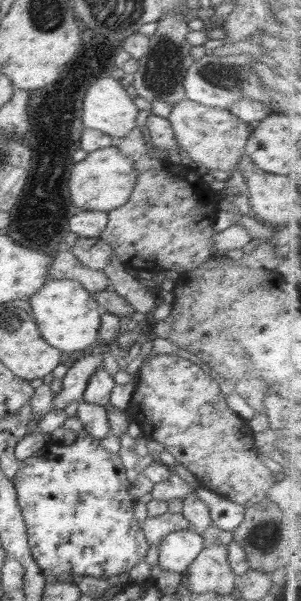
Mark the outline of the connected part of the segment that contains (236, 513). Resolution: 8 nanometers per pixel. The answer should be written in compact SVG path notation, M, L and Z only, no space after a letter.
M197 487L197 497L209 508L213 524L227 532L233 532L243 522L246 507L233 503L210 489Z

